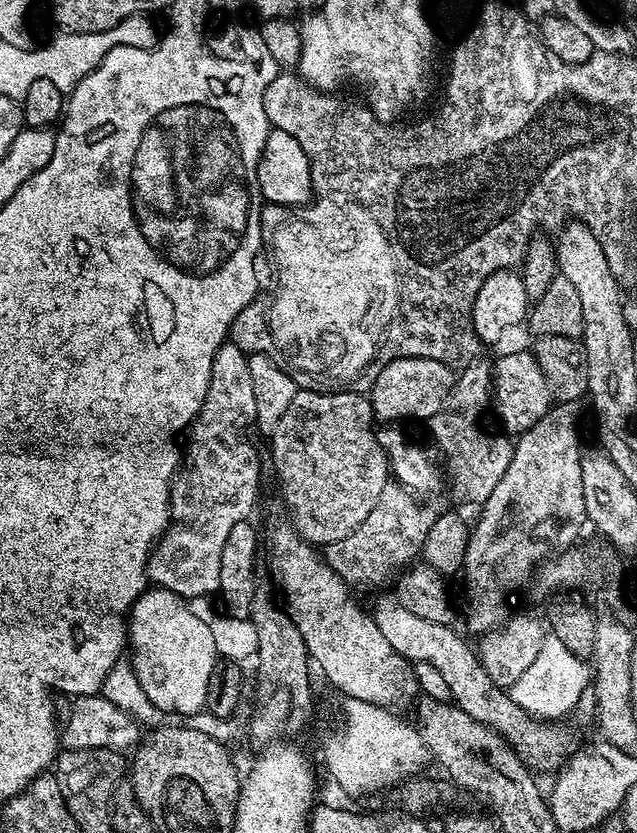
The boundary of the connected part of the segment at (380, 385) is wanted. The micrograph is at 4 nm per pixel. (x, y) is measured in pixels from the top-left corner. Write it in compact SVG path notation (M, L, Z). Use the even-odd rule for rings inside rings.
M397 356L387 362L389 364L377 374L370 391L372 410L379 419L381 416L384 422L423 421L444 409L454 383L454 372L449 365L421 356Z

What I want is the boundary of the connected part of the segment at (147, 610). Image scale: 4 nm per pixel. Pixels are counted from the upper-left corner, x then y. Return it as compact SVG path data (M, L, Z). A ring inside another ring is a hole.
M148 586L145 587L144 591L133 600L130 607L130 611L126 616L126 644L130 649L132 648L132 657L130 657L130 663L132 670L138 682L142 682L142 690L146 690L146 698L150 698L150 702L154 702L154 706L161 713L164 712L177 712L177 717L188 718L184 716L192 716L201 707L202 709L208 703L208 687L210 686L210 678L212 677L214 669L217 667L216 660L218 661L218 653L216 650L216 643L212 638L212 627L206 621L202 620L198 613L191 608L189 601L185 597L179 596L178 593L172 592L168 587L161 586Z

